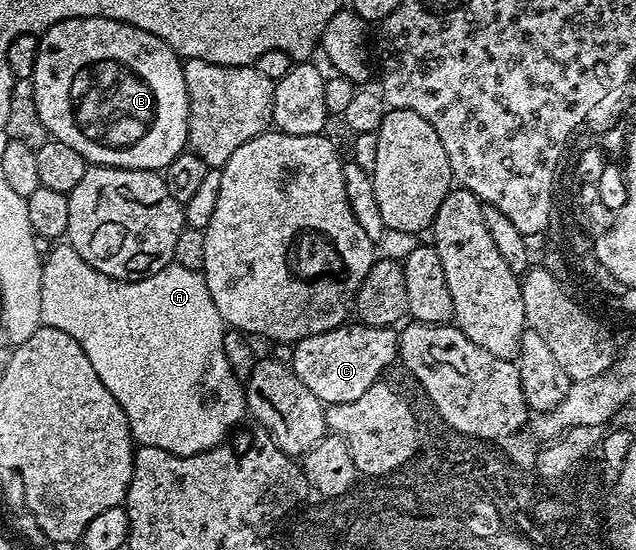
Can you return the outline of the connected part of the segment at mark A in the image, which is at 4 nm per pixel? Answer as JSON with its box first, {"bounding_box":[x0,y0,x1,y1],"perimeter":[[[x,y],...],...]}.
{"bounding_box":[41,245,248,455],"perimeter":[[[55,245],[51,252],[46,252],[41,273],[41,323],[44,327],[52,327],[61,333],[69,333],[85,349],[85,357],[97,369],[97,377],[113,393],[113,397],[121,405],[125,417],[131,426],[131,438],[139,447],[156,447],[165,449],[174,455],[196,455],[208,451],[224,442],[244,422],[248,414],[245,387],[236,379],[229,361],[225,357],[223,336],[225,324],[221,313],[217,313],[217,305],[213,305],[213,297],[209,297],[209,289],[205,285],[202,274],[193,269],[185,269],[181,264],[172,262],[171,266],[157,273],[147,275],[144,279],[114,279],[89,265],[69,245]]]}

